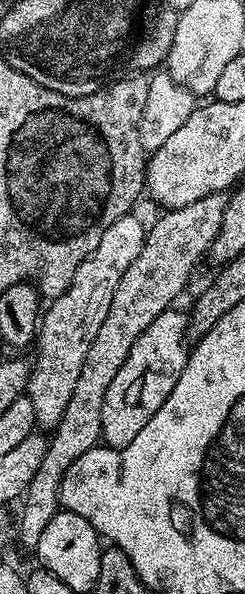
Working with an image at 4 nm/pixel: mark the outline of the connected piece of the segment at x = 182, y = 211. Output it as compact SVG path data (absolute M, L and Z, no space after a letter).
M219 190L210 196L202 196L202 200L194 200L194 204L186 204L177 210L164 210L161 218L147 227L142 252L138 252L134 264L126 268L122 280L118 280L118 288L114 288L110 312L106 312L106 320L102 320L102 328L98 328L98 336L94 336L94 344L90 344L90 352L86 352L86 360L74 384L74 395L51 435L43 462L23 495L24 508L18 536L28 552L35 551L42 532L60 509L61 482L66 470L83 453L99 445L106 391L122 364L126 364L126 356L130 356L134 340L138 340L138 336L142 336L142 332L146 332L162 312L170 309L175 303L172 301L187 288L196 265L211 251L212 242L222 228L228 200L229 195Z

